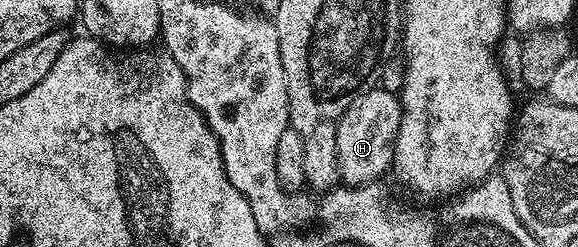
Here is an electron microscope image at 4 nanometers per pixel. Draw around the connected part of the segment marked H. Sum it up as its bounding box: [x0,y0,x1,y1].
[336,89,402,185]

